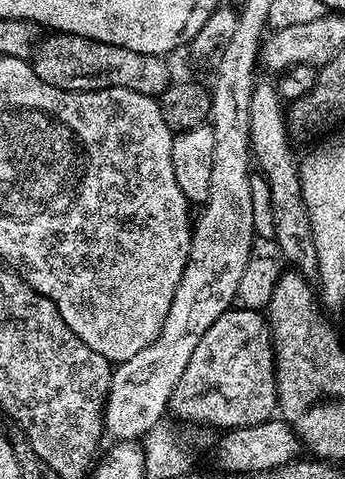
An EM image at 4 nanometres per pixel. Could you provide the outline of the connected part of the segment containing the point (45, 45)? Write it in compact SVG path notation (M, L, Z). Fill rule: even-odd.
M51 32L43 36L34 48L32 64L36 75L52 87L72 91L92 91L108 87L128 87L144 95L157 98L170 85L172 74L157 53L141 53L112 43L100 43L71 33Z

